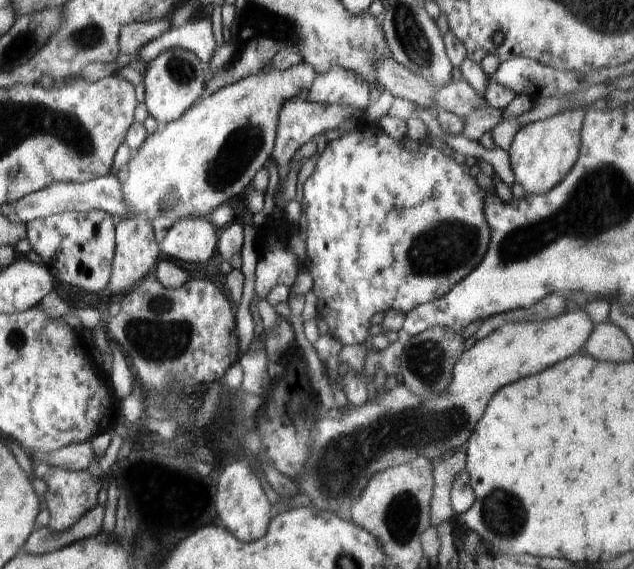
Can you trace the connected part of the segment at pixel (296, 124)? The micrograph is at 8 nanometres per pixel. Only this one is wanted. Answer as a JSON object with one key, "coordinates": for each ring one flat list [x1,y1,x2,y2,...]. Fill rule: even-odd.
{"coordinates":[[299,97,287,100,285,104,281,105,280,112,278,113,277,135,271,152,271,159,275,160,279,176,284,178,287,175,291,158,303,144,310,141,310,139,318,137,319,134,329,134,330,131,339,129,338,127,348,117,356,116,359,125,362,125,361,115,363,113,345,106,308,102,306,99,303,101]]}

